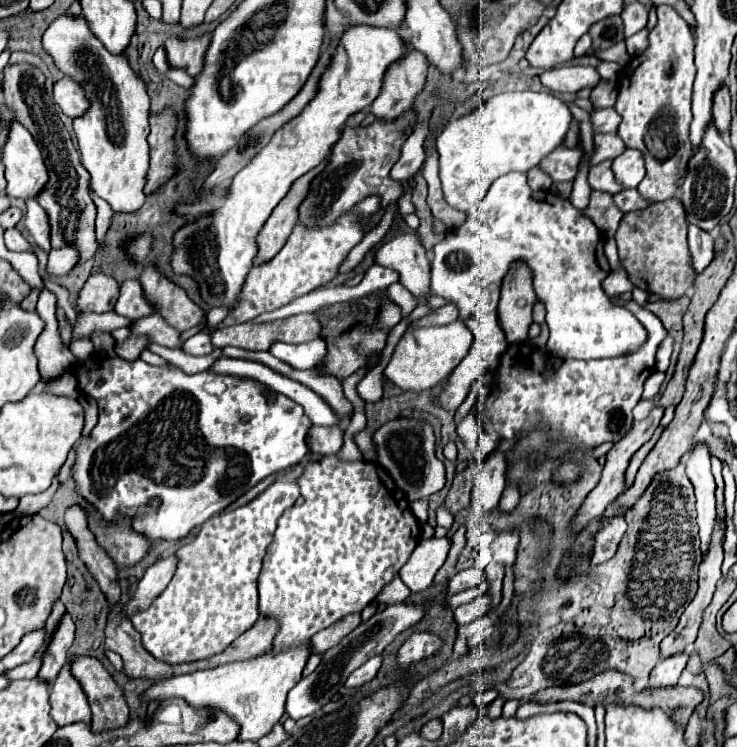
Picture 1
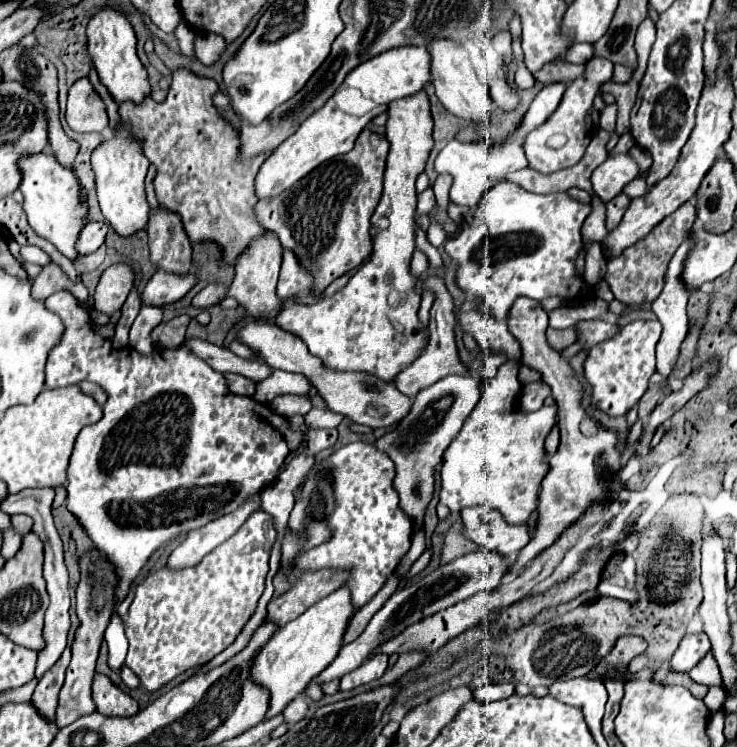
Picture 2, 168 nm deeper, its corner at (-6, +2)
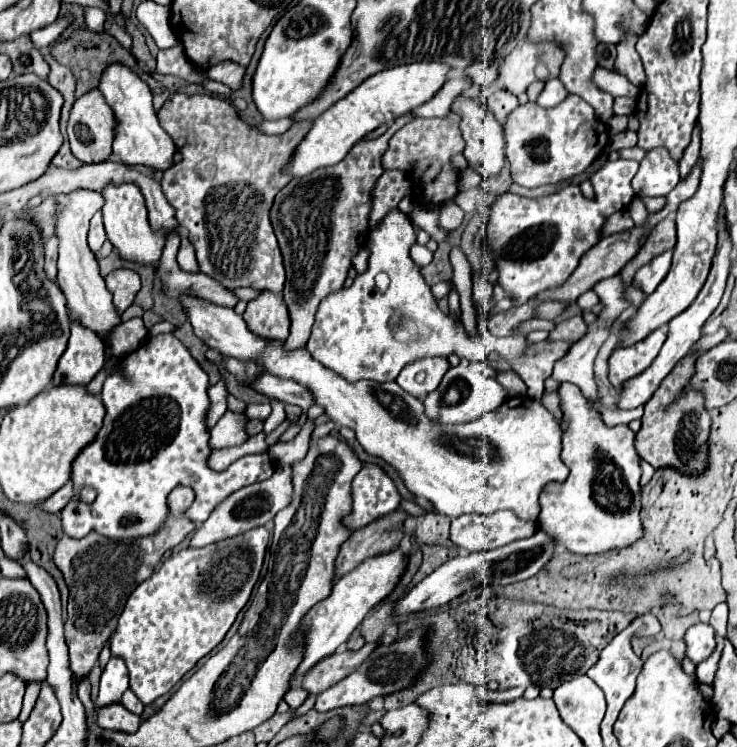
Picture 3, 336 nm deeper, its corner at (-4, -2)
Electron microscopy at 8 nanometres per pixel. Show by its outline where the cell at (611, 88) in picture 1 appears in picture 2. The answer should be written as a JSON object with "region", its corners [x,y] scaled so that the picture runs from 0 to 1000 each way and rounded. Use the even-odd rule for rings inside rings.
{"region":[[[836,84],[836,87],[833,87],[833,106],[830,106],[830,108],[836,108],[836,111],[849,111],[849,108],[858,103],[858,98],[860,98],[860,92],[858,92],[855,87]]]}

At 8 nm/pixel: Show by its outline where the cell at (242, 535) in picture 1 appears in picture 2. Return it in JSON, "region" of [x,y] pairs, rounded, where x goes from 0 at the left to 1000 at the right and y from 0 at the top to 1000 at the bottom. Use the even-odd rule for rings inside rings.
{"region":[[[347,684],[269,756],[250,762],[220,759],[187,780],[168,831],[168,845],[176,858],[171,890],[187,904],[198,925],[214,925],[236,906],[282,888],[318,861],[358,794],[372,722],[374,708],[369,692]]]}

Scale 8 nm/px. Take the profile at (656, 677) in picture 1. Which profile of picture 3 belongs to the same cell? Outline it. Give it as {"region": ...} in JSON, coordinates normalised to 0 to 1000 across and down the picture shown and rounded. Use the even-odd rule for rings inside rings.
{"region":[[[947,834],[947,837],[939,837],[934,845],[931,845],[931,880],[947,890],[950,885],[961,882],[966,874],[969,874],[969,842],[958,834]]]}

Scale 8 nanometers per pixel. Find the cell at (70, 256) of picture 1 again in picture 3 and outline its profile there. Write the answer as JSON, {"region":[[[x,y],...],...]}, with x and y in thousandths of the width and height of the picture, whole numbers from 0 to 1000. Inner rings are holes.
{"region":[[[133,282],[128,290],[125,290],[125,299],[122,299],[122,309],[119,309],[119,328],[122,333],[130,339],[138,325],[144,320],[144,309],[141,309],[141,301],[138,301],[138,285]]]}

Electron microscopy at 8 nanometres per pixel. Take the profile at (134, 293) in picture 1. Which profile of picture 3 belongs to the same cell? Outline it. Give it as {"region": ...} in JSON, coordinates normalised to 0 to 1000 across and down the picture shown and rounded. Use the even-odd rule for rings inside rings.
{"region":[[[239,307],[225,320],[225,328],[223,328],[223,336],[220,336],[220,344],[214,352],[214,365],[217,365],[223,395],[231,400],[258,395],[258,398],[285,403],[290,408],[318,411],[323,406],[323,400],[315,395],[315,390],[296,382],[296,376],[290,376],[288,371],[282,371],[277,365],[252,365],[244,360],[244,355],[239,349],[242,331],[244,331],[244,312]]]}

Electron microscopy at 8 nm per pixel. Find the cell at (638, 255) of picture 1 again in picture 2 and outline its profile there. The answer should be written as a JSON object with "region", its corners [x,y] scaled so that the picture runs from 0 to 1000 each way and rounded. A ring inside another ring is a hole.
{"region":[[[934,269],[925,277],[920,277],[912,288],[906,288],[898,299],[893,299],[871,323],[852,331],[841,344],[825,349],[822,379],[828,382],[839,403],[858,411],[858,408],[871,408],[871,406],[885,406],[896,395],[901,384],[901,365],[904,365],[906,349],[912,347],[923,325],[934,317],[942,293],[944,293],[944,280]]]}

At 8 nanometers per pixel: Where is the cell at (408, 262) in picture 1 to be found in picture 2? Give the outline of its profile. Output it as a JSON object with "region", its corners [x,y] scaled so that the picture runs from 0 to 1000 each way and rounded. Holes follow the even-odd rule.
{"region":[[[586,371],[581,376],[575,376],[575,384],[578,387],[586,387],[589,395],[592,395],[592,403],[586,408],[586,416],[583,416],[583,435],[581,435],[581,446],[583,446],[583,459],[581,465],[575,467],[575,473],[559,486],[554,489],[551,494],[545,494],[537,505],[535,505],[535,513],[540,518],[540,523],[545,523],[548,529],[554,531],[564,531],[567,523],[573,523],[575,518],[583,518],[589,515],[592,510],[597,510],[600,505],[605,502],[613,502],[613,499],[632,499],[635,491],[624,483],[621,478],[621,467],[619,467],[619,454],[616,454],[616,435],[619,435],[619,424],[616,424],[616,406],[613,406],[613,398],[602,382],[602,376],[597,371]]]}

